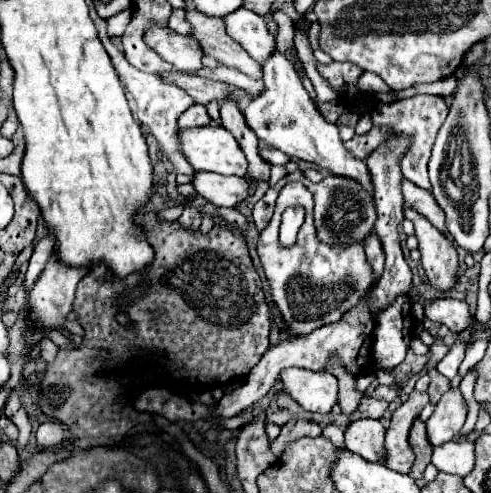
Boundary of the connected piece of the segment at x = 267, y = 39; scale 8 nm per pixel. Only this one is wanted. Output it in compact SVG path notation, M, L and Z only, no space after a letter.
M239 8L237 12L231 12L229 16L225 16L225 24L227 24L227 34L235 42L239 42L243 50L261 66L277 50L275 38L269 32L267 22L255 12Z

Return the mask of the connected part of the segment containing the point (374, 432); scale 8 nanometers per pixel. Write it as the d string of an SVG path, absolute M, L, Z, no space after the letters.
M353 420L345 430L345 446L369 462L383 462L385 428L379 420Z

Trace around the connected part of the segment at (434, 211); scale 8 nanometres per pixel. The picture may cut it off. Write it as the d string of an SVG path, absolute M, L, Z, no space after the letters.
M405 178L401 180L401 190L403 190L403 200L405 200L403 206L425 216L437 230L441 230L445 234L445 216L441 216L441 208L437 208L433 194L429 190L417 188L413 182L409 182Z

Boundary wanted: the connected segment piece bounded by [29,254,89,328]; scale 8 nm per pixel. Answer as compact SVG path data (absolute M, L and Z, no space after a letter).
M51 254L51 258L45 264L45 270L39 274L33 290L29 292L31 322L47 326L47 328L61 328L61 324L67 320L67 314L71 312L75 288L87 272L89 272L89 266L67 266L67 264L59 262L55 254Z

